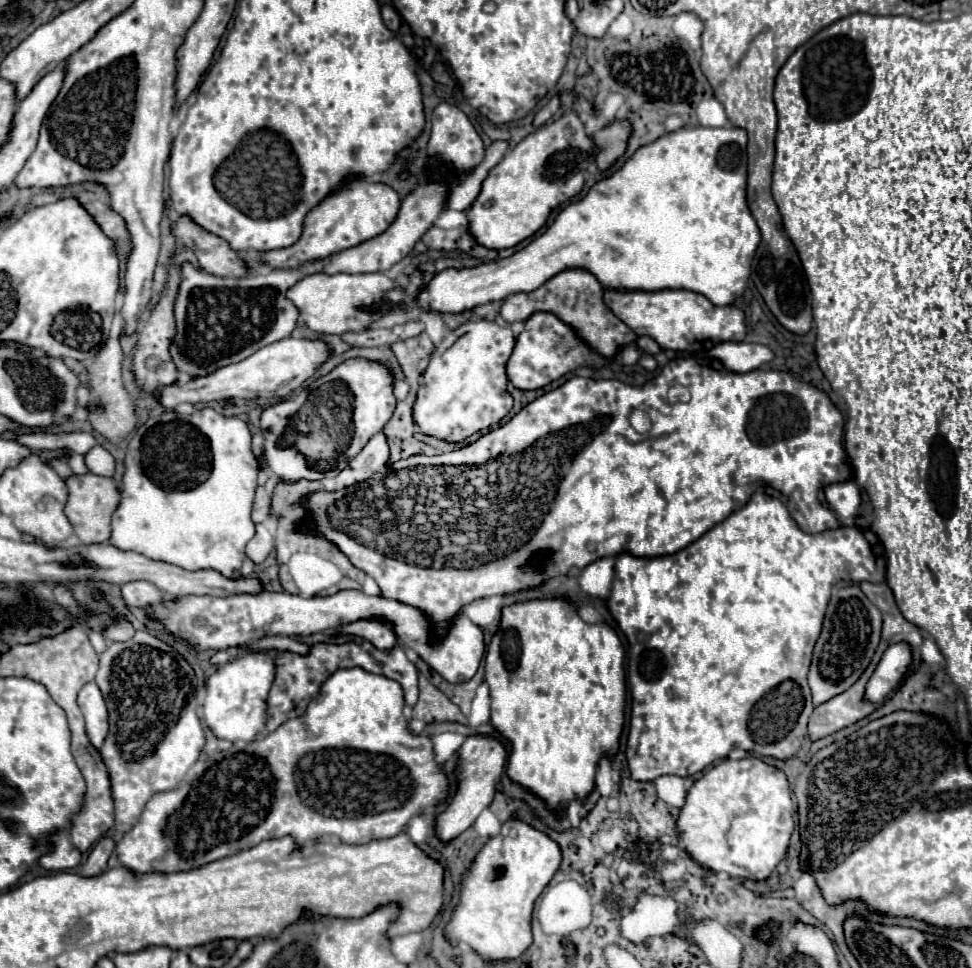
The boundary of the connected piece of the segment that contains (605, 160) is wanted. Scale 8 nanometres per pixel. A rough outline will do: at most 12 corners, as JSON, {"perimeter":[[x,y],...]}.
{"perimeter":[[617,119],[595,133],[595,163],[607,171],[625,153],[633,127]]}

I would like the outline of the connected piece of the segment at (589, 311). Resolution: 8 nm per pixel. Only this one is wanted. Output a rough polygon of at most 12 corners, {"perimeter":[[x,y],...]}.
{"perimeter":[[565,269],[531,293],[509,295],[501,317],[557,315],[603,359],[637,335],[603,303],[587,269]]}

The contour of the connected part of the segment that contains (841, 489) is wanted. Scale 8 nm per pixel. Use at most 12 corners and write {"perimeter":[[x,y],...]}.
{"perimeter":[[853,481],[825,487],[841,525],[853,525],[859,489]]}

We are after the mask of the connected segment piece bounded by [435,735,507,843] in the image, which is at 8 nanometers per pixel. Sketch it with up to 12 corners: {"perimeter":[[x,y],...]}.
{"perimeter":[[483,735],[465,739],[457,791],[435,817],[449,843],[491,805],[507,751]]}

